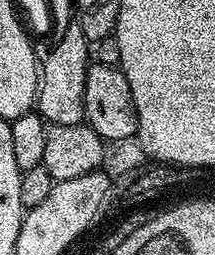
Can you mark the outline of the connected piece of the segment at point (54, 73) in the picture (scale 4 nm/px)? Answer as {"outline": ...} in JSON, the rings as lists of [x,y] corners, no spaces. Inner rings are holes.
{"outline":[[[74,21],[70,23],[70,28],[40,55],[40,70],[38,72],[38,97],[36,100],[37,114],[46,120],[47,124],[56,125],[76,125],[86,118],[84,109],[84,81],[92,62],[92,44],[84,37],[84,29]]]}

